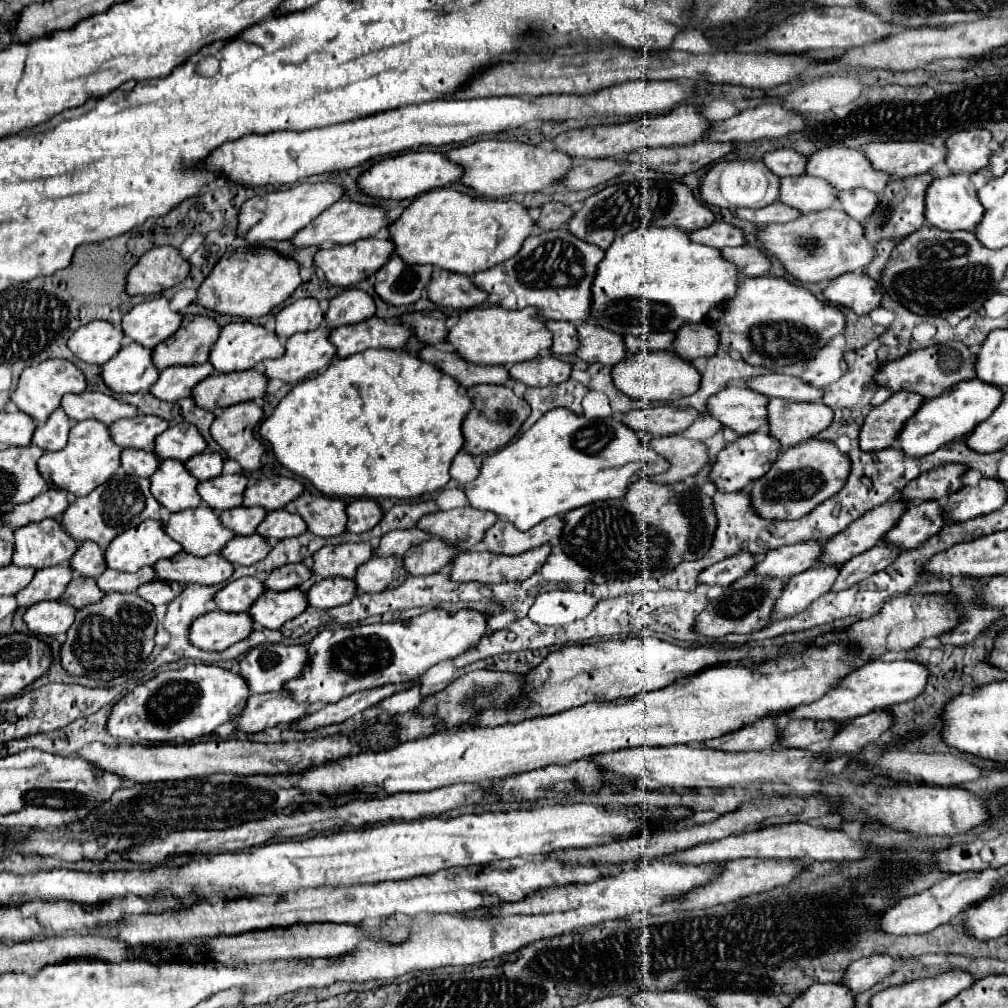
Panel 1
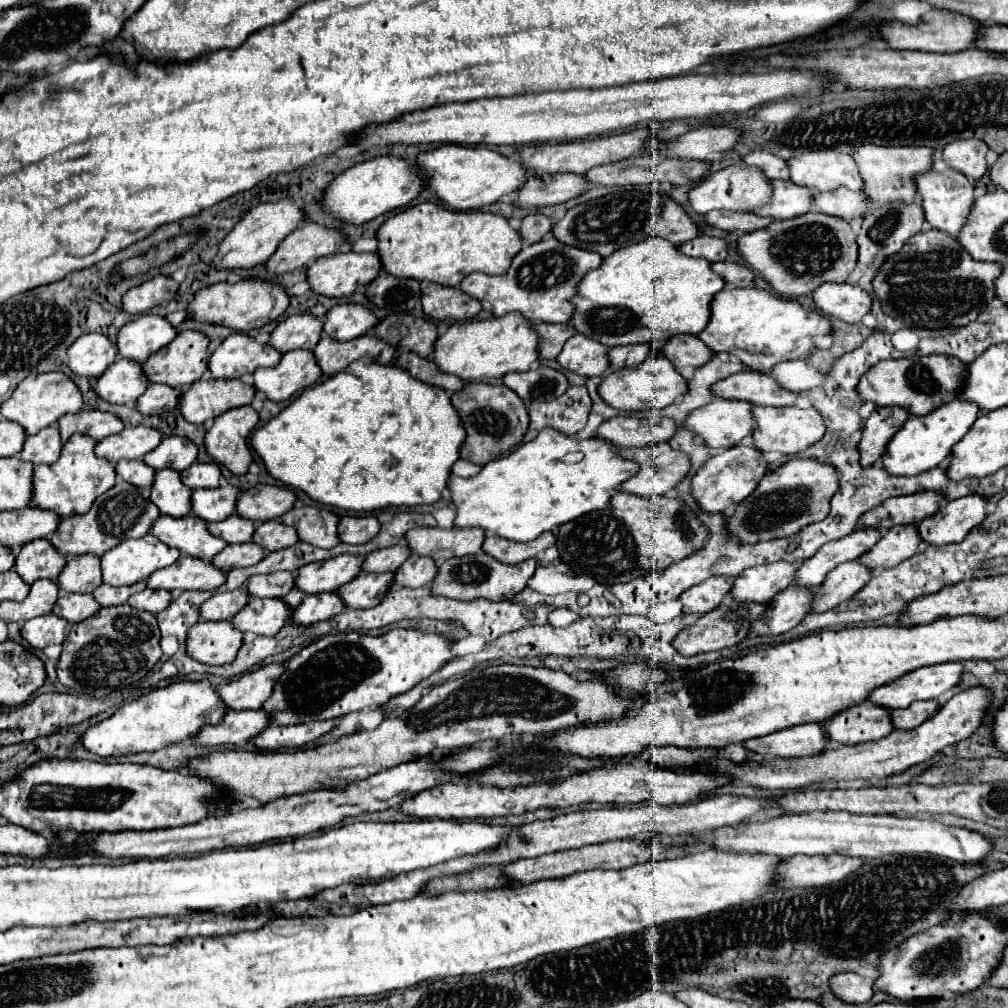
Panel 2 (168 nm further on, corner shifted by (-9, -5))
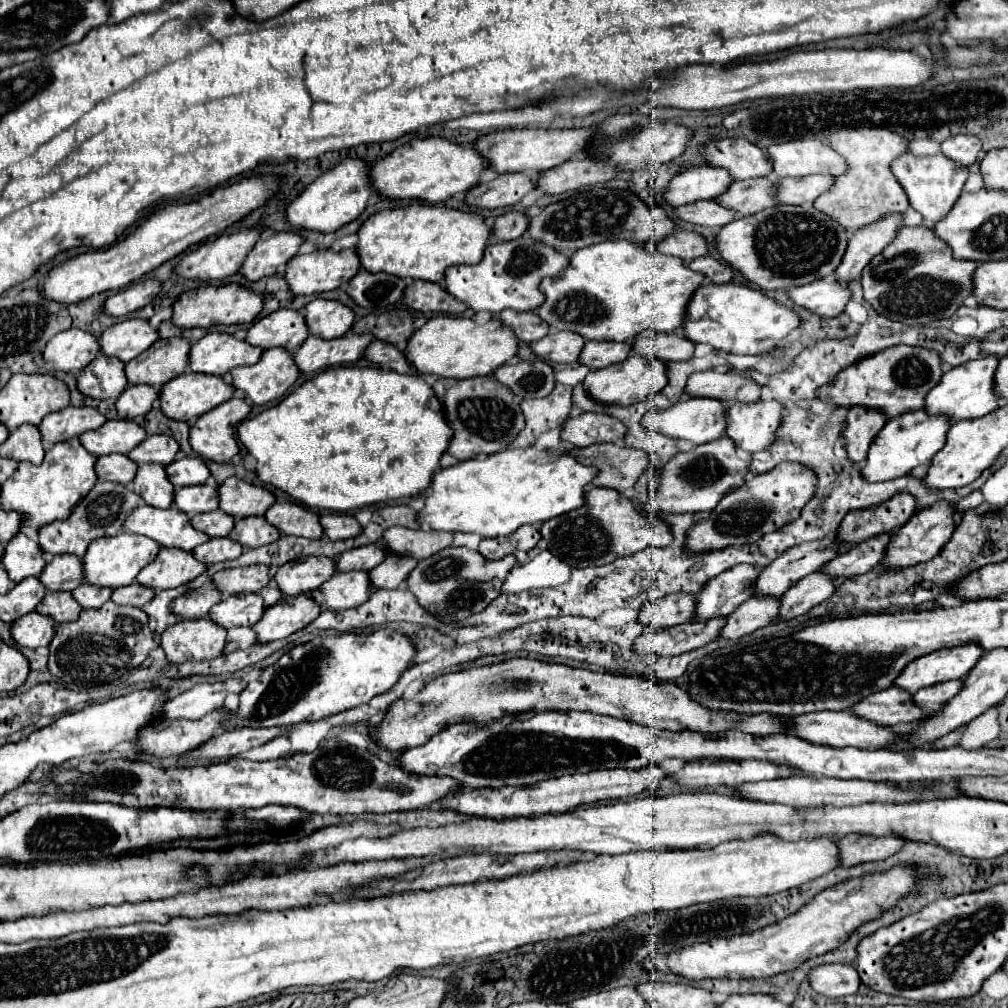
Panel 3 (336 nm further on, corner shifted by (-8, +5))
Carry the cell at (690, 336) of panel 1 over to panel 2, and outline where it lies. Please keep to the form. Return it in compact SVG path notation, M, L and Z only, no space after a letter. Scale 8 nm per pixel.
M676 335L664 343L658 343L658 351L666 359L670 359L678 371L688 367L698 369L714 357L712 349L704 341L700 341L698 335Z

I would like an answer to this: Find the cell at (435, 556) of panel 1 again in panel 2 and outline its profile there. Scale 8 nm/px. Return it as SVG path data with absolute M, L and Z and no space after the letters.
M412 553L404 565L400 565L400 569L394 573L394 583L402 585L402 587L424 587L428 583L432 583L432 579L436 577L438 565L432 557L426 555L418 555Z

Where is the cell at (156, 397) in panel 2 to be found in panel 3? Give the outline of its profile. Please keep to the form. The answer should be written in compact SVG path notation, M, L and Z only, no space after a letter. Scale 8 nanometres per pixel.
M129 385L123 389L119 399L115 401L115 409L119 419L135 419L145 415L153 401L157 399L159 391L149 385Z

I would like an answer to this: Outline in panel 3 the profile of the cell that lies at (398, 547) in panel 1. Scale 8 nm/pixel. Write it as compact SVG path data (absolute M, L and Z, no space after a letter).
M375 543L375 545L363 545L357 549L349 549L343 555L337 557L335 567L337 571L371 571L375 565L379 565L379 561L383 561L385 549Z

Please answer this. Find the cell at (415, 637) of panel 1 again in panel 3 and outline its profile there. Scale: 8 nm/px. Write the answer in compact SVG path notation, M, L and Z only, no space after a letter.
M375 629L359 635L347 633L315 637L305 645L293 647L275 665L267 667L259 679L249 681L239 693L237 711L227 715L221 729L291 727L353 709L391 689L399 675L411 667L413 655L413 643L399 631L391 629Z

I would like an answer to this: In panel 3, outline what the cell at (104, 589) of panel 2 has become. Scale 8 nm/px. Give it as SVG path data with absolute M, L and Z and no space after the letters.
M79 585L71 591L73 599L83 607L83 609L99 609L105 601L111 597L111 589L95 589L95 585Z

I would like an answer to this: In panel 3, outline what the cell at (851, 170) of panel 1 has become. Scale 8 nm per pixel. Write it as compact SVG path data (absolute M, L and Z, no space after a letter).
M801 139L769 145L767 153L777 177L803 177L823 171L825 175L839 175L847 169L843 157L819 139Z

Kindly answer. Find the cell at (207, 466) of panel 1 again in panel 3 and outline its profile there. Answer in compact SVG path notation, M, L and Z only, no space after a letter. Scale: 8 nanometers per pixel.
M183 457L165 467L169 481L179 487L179 485L201 485L209 477L209 469L203 459L199 457Z

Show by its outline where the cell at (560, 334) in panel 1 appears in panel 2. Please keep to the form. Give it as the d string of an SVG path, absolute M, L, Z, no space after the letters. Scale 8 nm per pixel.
M540 323L540 325L534 325L534 329L538 331L540 335L540 357L542 359L550 359L550 361L556 361L556 357L560 355L564 343L576 335L576 329L570 325L570 323L564 323L564 325L548 325L548 323Z

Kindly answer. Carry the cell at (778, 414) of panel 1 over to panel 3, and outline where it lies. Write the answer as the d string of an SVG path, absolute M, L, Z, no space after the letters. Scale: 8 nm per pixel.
M757 401L751 405L725 405L725 435L745 453L767 449L775 441L775 427L783 417L777 401Z

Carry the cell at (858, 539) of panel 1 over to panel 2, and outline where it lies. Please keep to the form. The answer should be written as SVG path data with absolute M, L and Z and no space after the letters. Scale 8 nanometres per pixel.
M858 527L852 531L852 535L826 543L812 559L802 563L796 573L796 583L804 587L818 587L840 563L860 559L864 553L868 553L880 541L880 535L880 529L876 527Z

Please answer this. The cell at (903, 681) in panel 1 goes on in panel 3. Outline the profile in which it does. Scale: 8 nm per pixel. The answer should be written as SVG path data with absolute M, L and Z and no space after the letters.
M975 643L933 651L911 661L911 665L907 665L907 669L903 669L903 673L895 679L895 685L907 689L909 693L917 693L923 687L931 687L941 681L963 679L975 667L981 655L983 649Z

